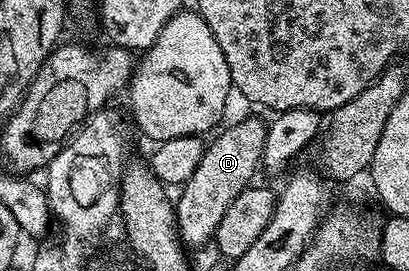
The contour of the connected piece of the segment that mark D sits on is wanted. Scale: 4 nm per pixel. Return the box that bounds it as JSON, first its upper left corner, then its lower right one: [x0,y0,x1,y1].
[175,118,268,247]

